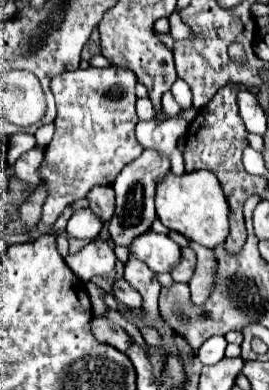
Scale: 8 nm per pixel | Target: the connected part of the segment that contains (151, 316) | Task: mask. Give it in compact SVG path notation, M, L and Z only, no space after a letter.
M129 261L125 265L125 279L131 283L133 289L137 289L143 297L143 305L141 305L141 313L143 313L143 321L149 327L157 327L159 321L159 309L157 309L157 297L161 291L159 281L155 279L155 273L151 273L151 269L147 269L147 265L143 265L141 261Z

